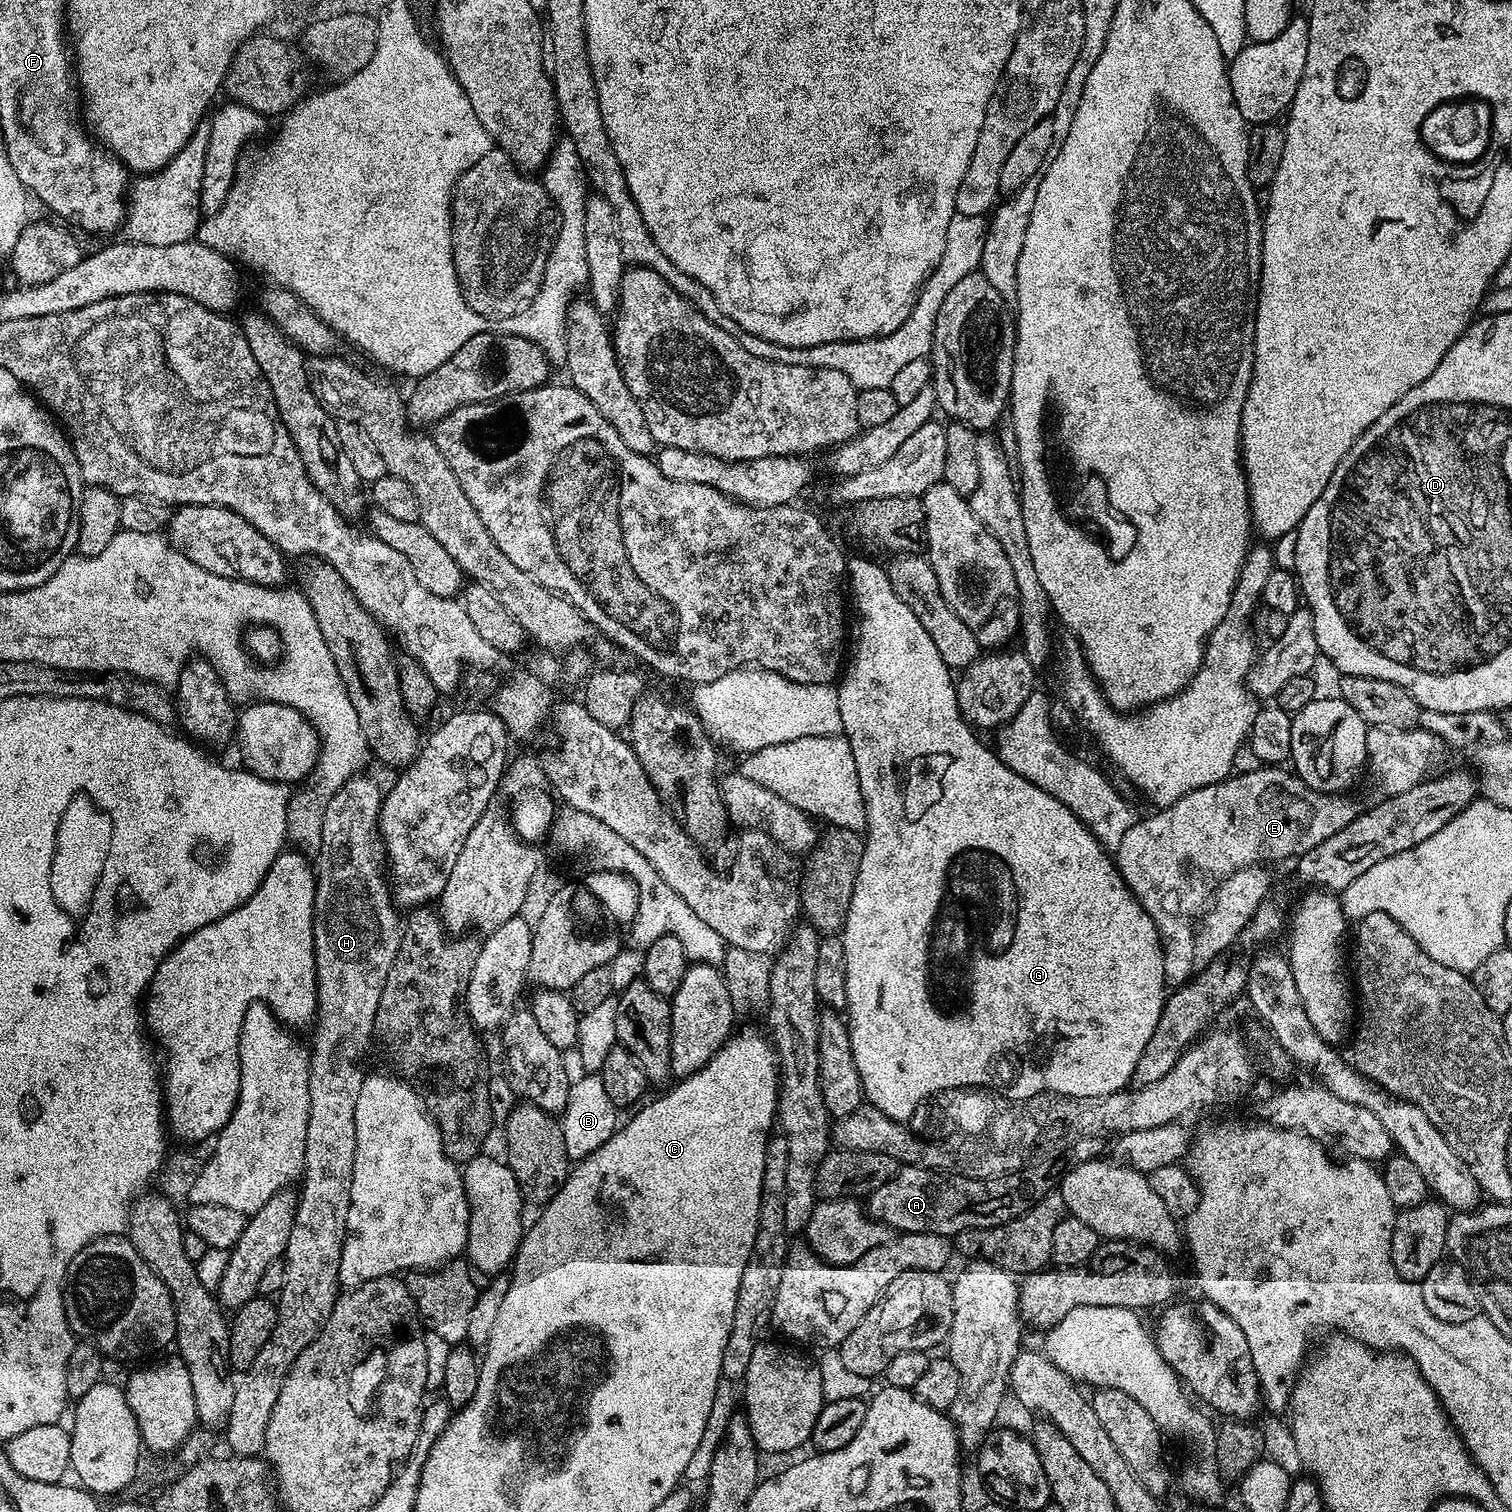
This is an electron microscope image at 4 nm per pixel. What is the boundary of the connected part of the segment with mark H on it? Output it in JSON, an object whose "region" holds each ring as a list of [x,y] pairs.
{"region":[[[368,774],[351,776],[338,794],[330,798],[322,814],[322,838],[318,849],[320,861],[314,864],[316,897],[311,919],[316,955],[316,1033],[312,1036],[308,1057],[310,1122],[306,1122],[304,1167],[299,1181],[294,1226],[282,1257],[284,1281],[280,1284],[276,1325],[270,1334],[270,1342],[258,1350],[258,1358],[254,1358],[252,1365],[239,1377],[240,1380],[235,1381],[234,1406],[230,1406],[226,1425],[227,1451],[234,1456],[260,1456],[263,1453],[266,1426],[270,1426],[270,1414],[274,1414],[274,1402],[278,1402],[284,1379],[302,1350],[316,1341],[316,1335],[324,1329],[338,1299],[340,1255],[346,1234],[346,1214],[350,1210],[350,1182],[354,1174],[356,1149],[352,1094],[359,1094],[362,1090],[366,1072],[360,1069],[360,1063],[368,1047],[374,1044],[378,1006],[382,1002],[386,974],[390,974],[390,966],[394,966],[394,958],[398,954],[402,931],[402,916],[386,879],[386,857],[380,839],[381,799],[382,788]]]}

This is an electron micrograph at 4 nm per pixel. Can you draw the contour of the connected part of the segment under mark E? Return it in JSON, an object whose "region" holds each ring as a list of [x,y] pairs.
{"region":[[[1284,766],[1255,767],[1250,769],[1249,772],[1242,773],[1241,776],[1239,774],[1233,774],[1227,780],[1223,780],[1217,784],[1202,786],[1198,790],[1187,792],[1182,798],[1178,798],[1178,802],[1174,802],[1170,806],[1159,810],[1152,810],[1149,816],[1141,815],[1136,823],[1130,826],[1130,830],[1126,830],[1126,835],[1122,838],[1122,843],[1114,850],[1117,870],[1122,874],[1126,886],[1132,891],[1134,898],[1142,906],[1142,910],[1146,910],[1146,914],[1150,914],[1150,918],[1154,922],[1154,926],[1160,935],[1160,944],[1164,948],[1164,983],[1169,989],[1177,989],[1187,983],[1198,968],[1196,962],[1196,929],[1194,927],[1194,916],[1192,920],[1187,906],[1184,905],[1184,896],[1180,893],[1180,888],[1194,887],[1196,880],[1202,879],[1203,876],[1223,878],[1230,872],[1237,872],[1240,868],[1251,868],[1268,862],[1264,860],[1280,860],[1283,856],[1299,858],[1302,854],[1314,850],[1318,846],[1318,842],[1326,842],[1326,838],[1330,838],[1330,834],[1338,834],[1338,830],[1342,830],[1342,826],[1350,826],[1350,822],[1354,822],[1354,818],[1358,814],[1358,807],[1356,808],[1355,802],[1351,800],[1351,795],[1316,792],[1310,786],[1306,786],[1306,782],[1302,782],[1295,771],[1289,770]]]}

